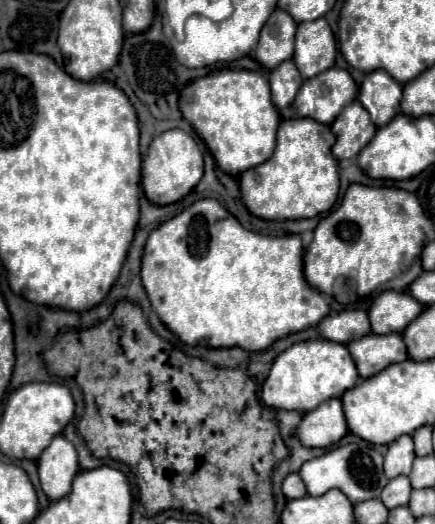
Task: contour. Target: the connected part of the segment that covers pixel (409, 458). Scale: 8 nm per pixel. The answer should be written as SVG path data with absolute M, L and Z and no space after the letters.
M400 436L400 440L394 440L384 456L384 474L388 478L396 478L402 474L408 474L414 462L414 444L412 436Z

